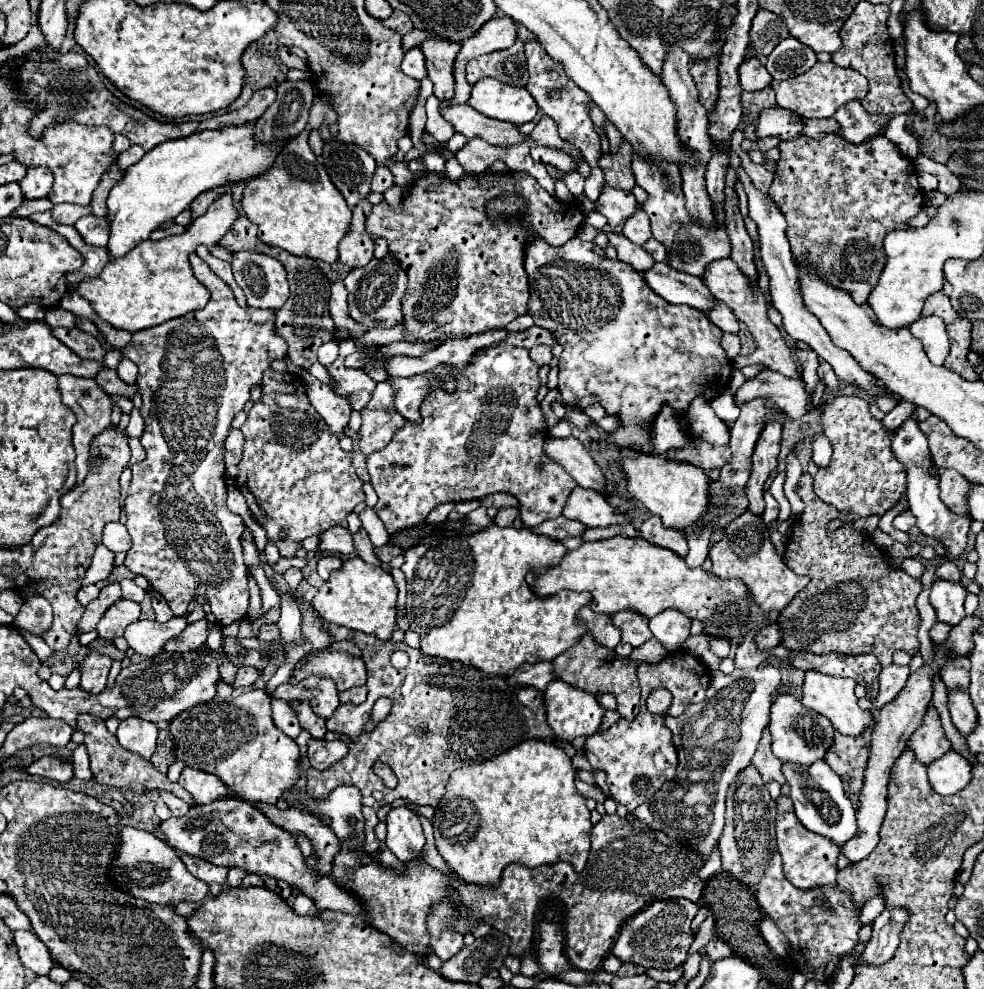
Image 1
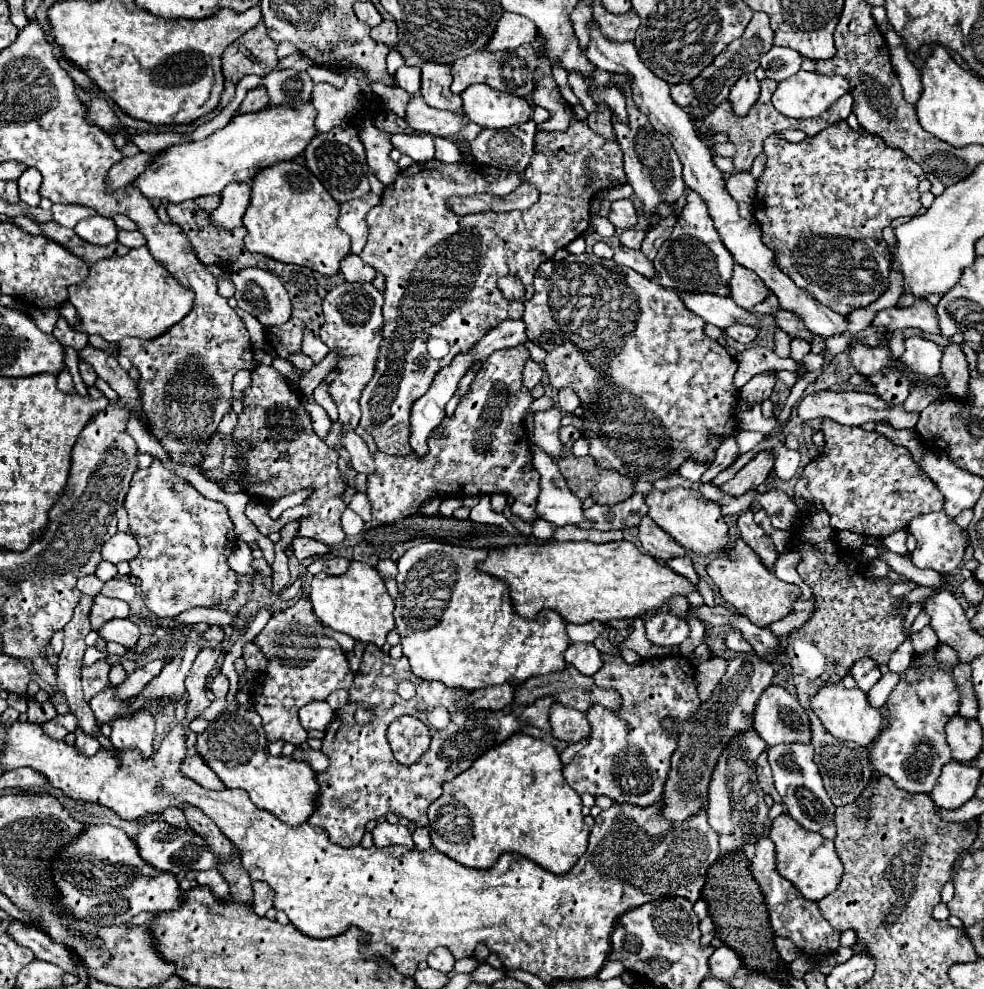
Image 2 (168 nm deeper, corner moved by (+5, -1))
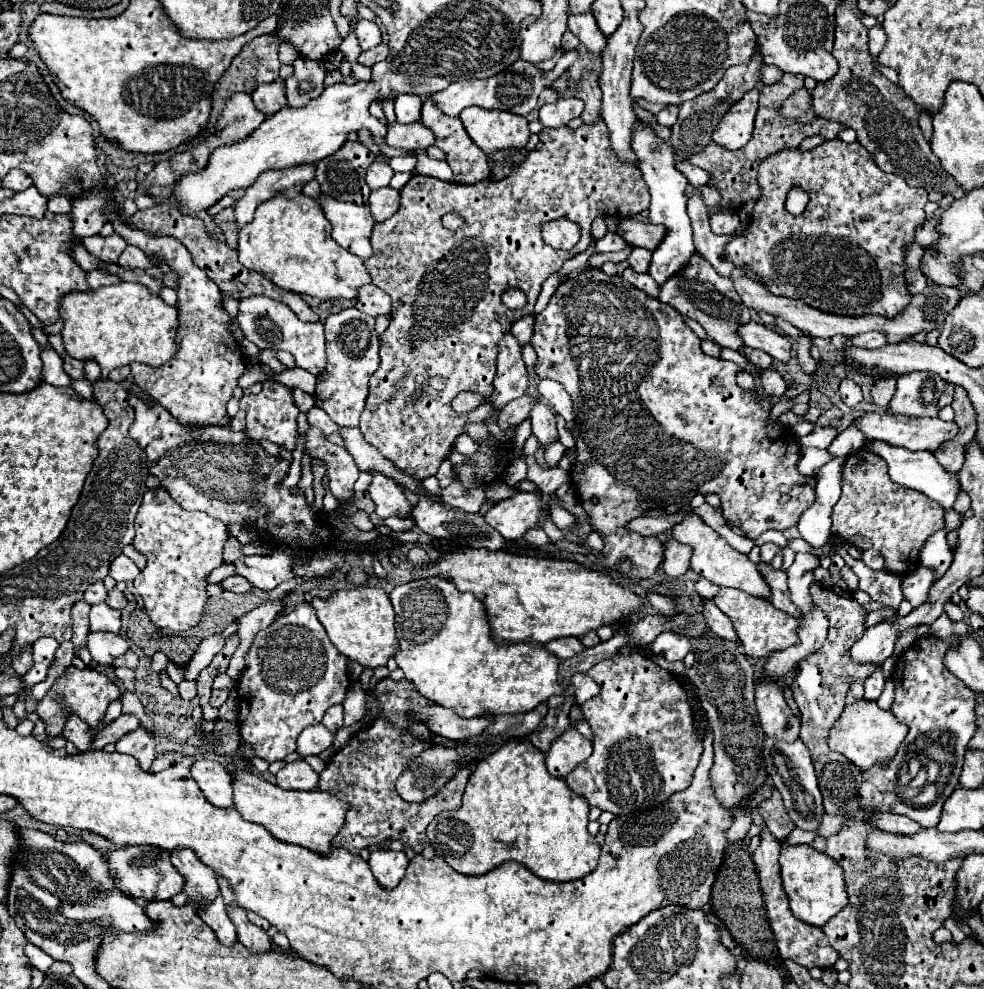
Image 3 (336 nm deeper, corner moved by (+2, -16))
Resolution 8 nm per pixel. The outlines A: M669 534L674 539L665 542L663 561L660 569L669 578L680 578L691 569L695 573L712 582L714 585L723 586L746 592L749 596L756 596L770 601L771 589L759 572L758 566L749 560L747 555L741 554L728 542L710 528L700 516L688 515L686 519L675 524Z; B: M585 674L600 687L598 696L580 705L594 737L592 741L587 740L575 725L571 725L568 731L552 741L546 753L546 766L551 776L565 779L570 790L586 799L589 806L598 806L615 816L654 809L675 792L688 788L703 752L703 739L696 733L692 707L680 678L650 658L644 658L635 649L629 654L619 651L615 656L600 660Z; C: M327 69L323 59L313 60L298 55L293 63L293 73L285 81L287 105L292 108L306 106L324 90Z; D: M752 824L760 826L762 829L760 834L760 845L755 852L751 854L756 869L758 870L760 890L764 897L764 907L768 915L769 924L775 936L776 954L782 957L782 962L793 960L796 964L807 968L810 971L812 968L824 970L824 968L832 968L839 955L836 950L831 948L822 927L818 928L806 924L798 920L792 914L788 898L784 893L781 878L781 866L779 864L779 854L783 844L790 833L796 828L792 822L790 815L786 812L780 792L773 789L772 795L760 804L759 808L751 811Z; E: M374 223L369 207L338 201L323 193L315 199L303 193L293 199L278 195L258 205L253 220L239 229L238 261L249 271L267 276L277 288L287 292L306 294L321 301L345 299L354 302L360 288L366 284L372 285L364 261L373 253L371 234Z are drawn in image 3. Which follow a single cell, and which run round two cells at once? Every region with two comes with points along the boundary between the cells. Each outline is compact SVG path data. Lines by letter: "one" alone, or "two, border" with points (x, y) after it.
A: two, border (674, 539), (691, 548), (690, 568)
B: two, border (592, 741), (591, 753), (565, 779)
C: one
D: two, border (757, 808), (757, 812), (763, 818), (767, 829), (780, 842)
E: two, border (315, 199), (331, 226), (331, 237), (339, 245), (363, 261)

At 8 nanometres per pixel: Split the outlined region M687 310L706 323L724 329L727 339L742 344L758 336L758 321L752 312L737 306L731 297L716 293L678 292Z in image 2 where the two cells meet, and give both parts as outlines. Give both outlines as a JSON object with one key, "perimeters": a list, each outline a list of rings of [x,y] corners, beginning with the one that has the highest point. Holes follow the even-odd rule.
{"perimeters":[[[[678,292],[678,297],[689,312],[717,328],[726,330],[737,323],[758,328],[755,315],[737,306],[731,297],[698,292]]],[[[737,323],[726,328],[727,339],[732,339],[742,344],[748,344],[754,341],[758,336],[758,329],[750,325]]]]}

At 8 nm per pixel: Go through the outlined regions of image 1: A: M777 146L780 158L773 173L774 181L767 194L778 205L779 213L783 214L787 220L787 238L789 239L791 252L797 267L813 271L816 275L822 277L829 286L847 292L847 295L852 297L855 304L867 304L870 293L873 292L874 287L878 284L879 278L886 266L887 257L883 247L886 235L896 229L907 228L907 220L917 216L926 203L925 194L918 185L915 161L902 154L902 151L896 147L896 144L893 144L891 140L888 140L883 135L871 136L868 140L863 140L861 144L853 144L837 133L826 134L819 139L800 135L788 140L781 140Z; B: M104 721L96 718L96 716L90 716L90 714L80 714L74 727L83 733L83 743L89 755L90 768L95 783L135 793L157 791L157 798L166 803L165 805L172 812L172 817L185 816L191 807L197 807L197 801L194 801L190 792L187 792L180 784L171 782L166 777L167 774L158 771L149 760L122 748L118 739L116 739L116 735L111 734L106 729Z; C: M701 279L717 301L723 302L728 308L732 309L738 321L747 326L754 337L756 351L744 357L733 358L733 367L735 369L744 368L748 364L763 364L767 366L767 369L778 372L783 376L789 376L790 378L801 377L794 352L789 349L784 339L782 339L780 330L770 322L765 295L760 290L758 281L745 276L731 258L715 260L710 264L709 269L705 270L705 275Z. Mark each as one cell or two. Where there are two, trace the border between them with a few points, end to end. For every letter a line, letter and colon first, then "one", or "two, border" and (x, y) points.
A: one
B: two, border (158, 792), (160, 790), (169, 791), (182, 799), (190, 807)
C: one

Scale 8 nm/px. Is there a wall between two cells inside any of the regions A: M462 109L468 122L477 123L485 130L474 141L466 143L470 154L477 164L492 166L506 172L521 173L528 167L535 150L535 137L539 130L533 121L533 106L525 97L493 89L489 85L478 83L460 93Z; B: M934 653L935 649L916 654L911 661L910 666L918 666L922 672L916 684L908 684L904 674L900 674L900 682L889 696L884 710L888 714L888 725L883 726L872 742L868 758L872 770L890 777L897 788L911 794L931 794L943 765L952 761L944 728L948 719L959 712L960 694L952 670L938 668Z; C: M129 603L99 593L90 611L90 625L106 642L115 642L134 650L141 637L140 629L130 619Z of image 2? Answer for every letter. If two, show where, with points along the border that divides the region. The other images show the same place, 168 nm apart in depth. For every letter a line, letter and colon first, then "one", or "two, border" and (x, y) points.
A: two, border (531, 119), (503, 128), (485, 128)
B: one
C: two, border (129, 618), (115, 617), (107, 620), (96, 631)

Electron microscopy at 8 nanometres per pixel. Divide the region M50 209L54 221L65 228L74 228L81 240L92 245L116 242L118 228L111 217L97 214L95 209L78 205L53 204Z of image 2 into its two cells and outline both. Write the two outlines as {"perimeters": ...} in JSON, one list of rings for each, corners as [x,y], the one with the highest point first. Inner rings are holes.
{"perimeters":[[[[53,204],[52,206],[50,213],[52,213],[53,220],[65,228],[74,228],[82,220],[92,217],[92,215],[98,215],[95,209],[78,205]]],[[[92,215],[92,217],[82,220],[74,227],[81,240],[88,241],[92,245],[107,245],[116,242],[118,228],[111,217],[102,215]]]]}

